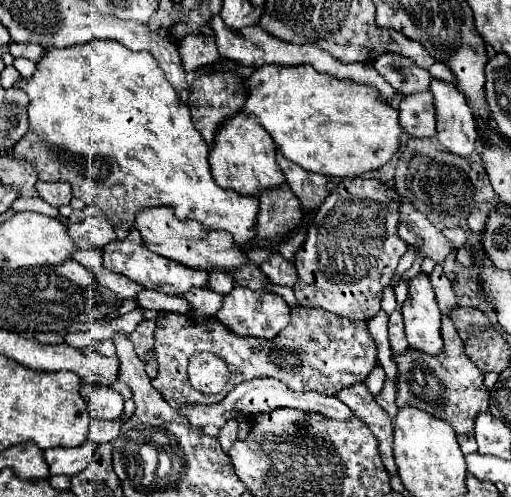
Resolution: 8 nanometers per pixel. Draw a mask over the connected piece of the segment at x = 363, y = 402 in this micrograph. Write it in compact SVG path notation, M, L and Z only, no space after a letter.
M356 382L352 386L342 388L336 394L338 400L342 400L358 418L362 418L370 430L374 430L374 436L378 438L378 448L380 454L384 458L384 466L388 470L388 474L396 474L396 462L394 462L394 454L392 454L392 422L386 416L386 412L382 408L378 408L378 404L374 402L374 396L368 392L364 382Z

